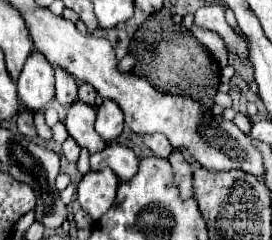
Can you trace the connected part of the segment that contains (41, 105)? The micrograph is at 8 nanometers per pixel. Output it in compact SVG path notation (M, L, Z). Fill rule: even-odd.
M32 52L16 82L18 96L30 110L44 110L54 100L54 68L44 54Z

